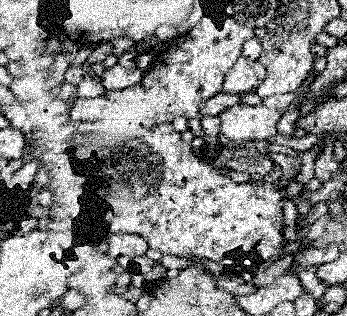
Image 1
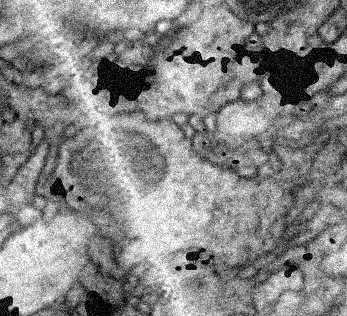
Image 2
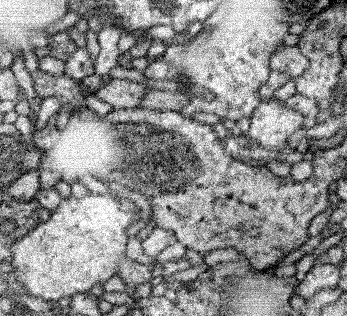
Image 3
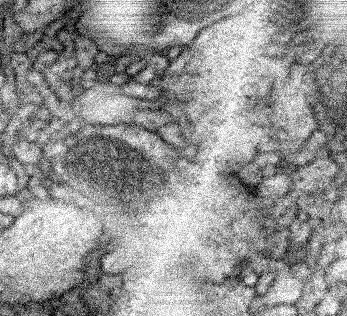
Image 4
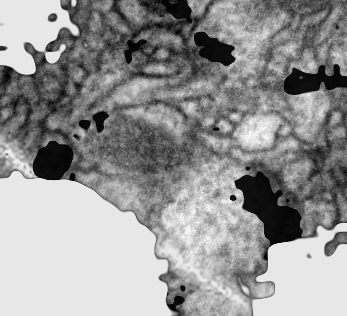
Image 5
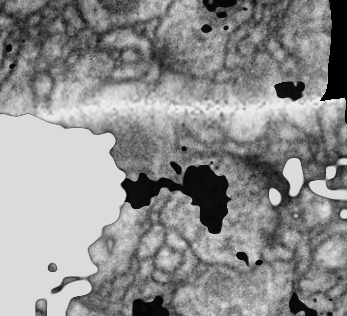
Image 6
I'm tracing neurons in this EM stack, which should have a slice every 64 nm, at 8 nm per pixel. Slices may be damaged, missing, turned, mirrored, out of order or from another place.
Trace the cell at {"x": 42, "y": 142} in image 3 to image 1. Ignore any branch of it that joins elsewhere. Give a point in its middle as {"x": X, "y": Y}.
{"x": 8, "y": 143}

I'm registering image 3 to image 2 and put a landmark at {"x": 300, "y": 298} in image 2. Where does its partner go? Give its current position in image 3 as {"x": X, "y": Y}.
{"x": 336, "y": 297}

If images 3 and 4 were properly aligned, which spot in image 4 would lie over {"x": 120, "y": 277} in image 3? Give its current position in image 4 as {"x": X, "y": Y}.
{"x": 77, "y": 290}

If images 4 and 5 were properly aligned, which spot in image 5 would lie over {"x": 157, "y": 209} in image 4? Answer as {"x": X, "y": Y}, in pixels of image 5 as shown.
{"x": 184, "y": 184}

